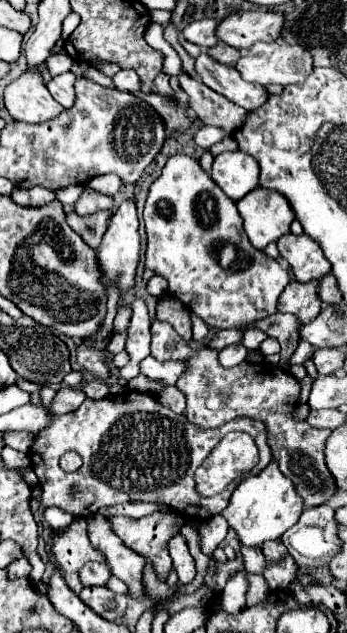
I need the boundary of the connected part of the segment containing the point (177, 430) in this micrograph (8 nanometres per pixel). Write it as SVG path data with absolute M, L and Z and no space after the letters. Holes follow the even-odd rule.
M128 392L102 400L86 398L82 406L68 414L50 414L50 424L34 434L30 446L32 468L42 486L42 504L60 506L72 516L90 516L102 506L122 502L166 504L174 512L206 520L228 506L230 488L224 494L202 498L196 492L194 470L206 460L214 446L230 432L244 430L258 442L258 470L270 462L272 452L264 438L264 424L252 418L234 418L218 428L204 430L188 422L184 414L174 414L154 396ZM64 452L78 452L84 466L74 474L60 474L58 458Z

